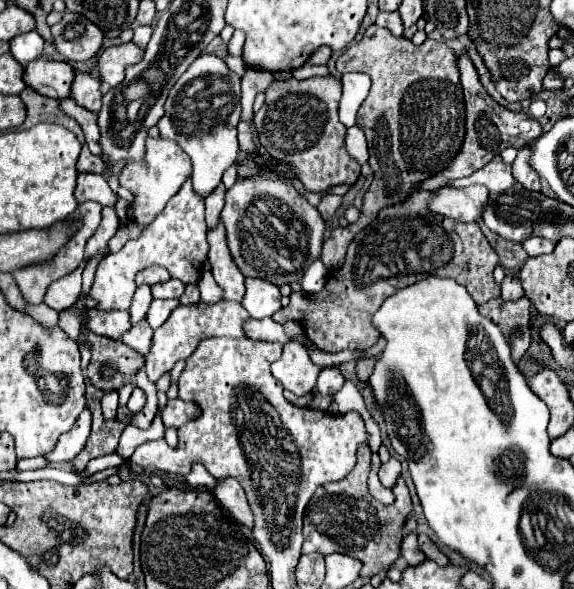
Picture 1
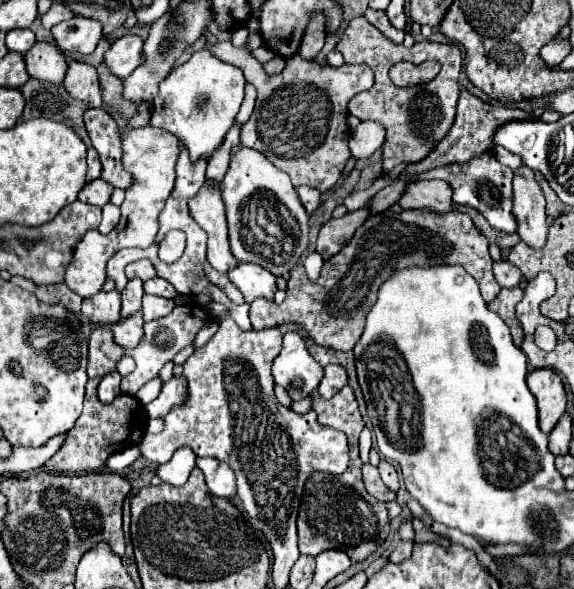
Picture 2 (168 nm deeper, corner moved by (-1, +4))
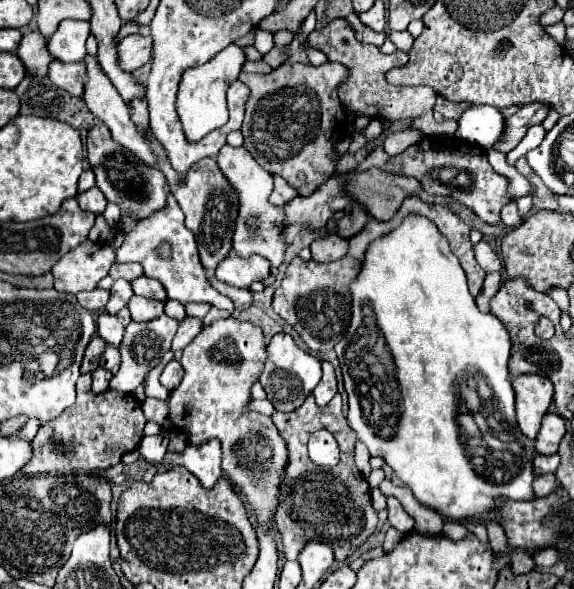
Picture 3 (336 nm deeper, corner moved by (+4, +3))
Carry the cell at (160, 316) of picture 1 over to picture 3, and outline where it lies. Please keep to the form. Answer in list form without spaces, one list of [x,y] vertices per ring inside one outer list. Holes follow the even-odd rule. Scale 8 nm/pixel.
[[[133,295],[127,307],[129,307],[131,317],[133,317],[135,321],[151,321],[153,317],[163,315],[165,303],[163,303],[163,301],[155,301],[155,299],[145,299],[145,297]]]

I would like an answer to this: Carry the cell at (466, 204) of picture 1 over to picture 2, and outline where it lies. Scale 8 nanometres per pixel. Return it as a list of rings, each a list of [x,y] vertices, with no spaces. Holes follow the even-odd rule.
[[[418,180],[406,184],[398,204],[404,210],[412,210],[412,208],[428,208],[434,212],[454,210],[452,190],[448,188],[448,184],[444,184],[444,180]]]

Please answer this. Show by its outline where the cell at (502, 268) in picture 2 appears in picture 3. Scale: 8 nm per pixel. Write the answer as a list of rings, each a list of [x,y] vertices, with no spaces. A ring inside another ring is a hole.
[[[481,241],[479,245],[475,245],[475,257],[477,263],[483,267],[485,273],[493,273],[493,271],[501,271],[503,263],[497,257],[497,253],[491,249],[491,245],[487,241]]]

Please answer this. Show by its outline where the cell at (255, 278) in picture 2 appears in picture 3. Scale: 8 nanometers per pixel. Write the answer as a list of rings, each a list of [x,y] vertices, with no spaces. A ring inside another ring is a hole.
[[[231,253],[217,267],[215,275],[219,281],[223,281],[227,285],[233,285],[239,289],[249,289],[251,283],[267,279],[271,275],[271,267],[269,267],[269,261],[263,257],[241,259],[235,253]]]

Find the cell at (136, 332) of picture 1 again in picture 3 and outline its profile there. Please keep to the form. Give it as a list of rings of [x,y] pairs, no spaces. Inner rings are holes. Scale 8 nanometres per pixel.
[[[121,309],[117,315],[101,313],[97,317],[97,333],[101,339],[105,339],[109,345],[119,347],[123,341],[125,327],[131,323],[131,313],[129,309]]]

